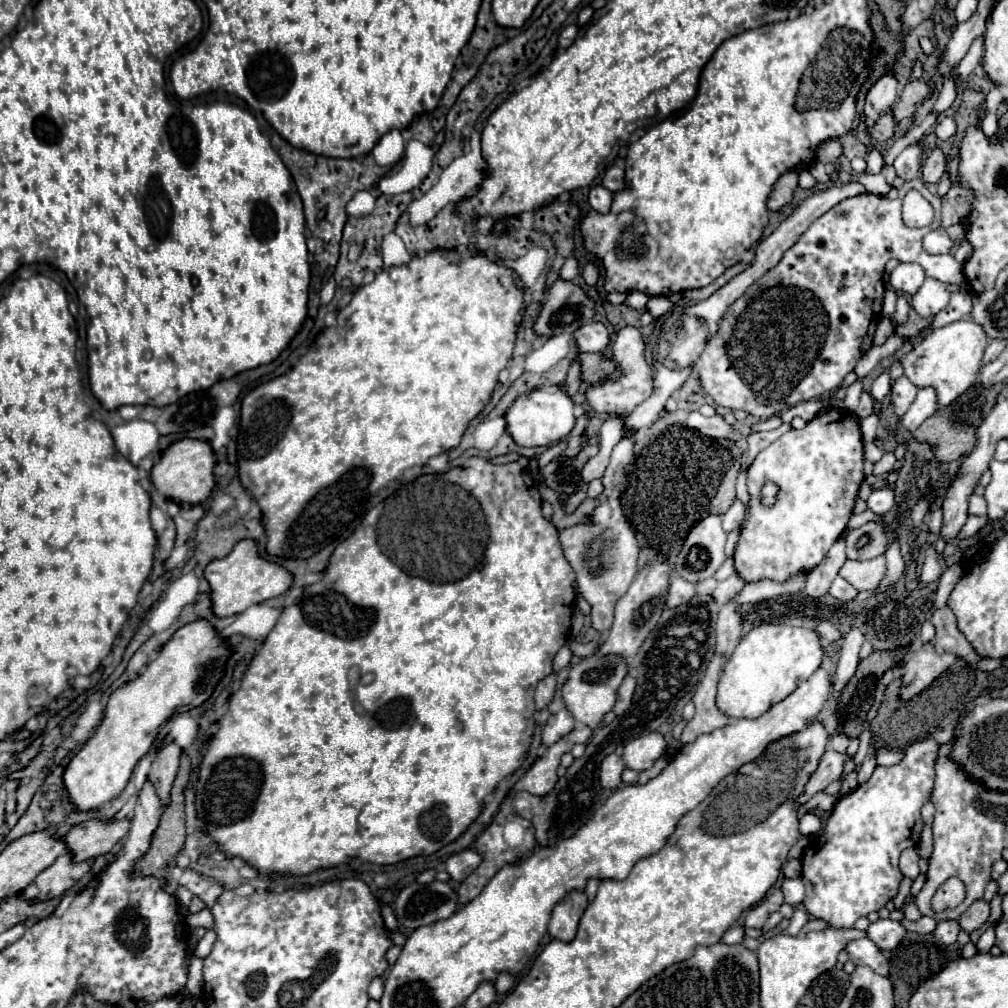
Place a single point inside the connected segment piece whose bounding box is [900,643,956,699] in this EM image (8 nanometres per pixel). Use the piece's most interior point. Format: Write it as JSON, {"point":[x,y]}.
{"point":[924,665]}

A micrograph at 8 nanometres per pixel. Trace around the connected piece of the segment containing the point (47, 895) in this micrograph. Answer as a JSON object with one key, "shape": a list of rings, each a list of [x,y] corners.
{"shape":[[[68,851],[60,855],[46,871],[36,877],[36,885],[40,887],[36,901],[46,901],[72,889],[92,869],[92,863],[94,861],[72,861],[72,853]]]}

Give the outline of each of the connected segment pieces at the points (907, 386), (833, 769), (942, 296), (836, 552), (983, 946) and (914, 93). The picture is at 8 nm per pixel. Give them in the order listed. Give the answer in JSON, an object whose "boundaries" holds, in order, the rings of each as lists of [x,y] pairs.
{"boundaries":[[[[900,377],[894,383],[894,387],[892,387],[892,407],[894,407],[894,413],[898,417],[902,417],[908,411],[908,407],[916,399],[916,393],[918,393],[918,389],[916,389],[916,385],[912,385],[908,381],[908,377]]],[[[828,749],[820,761],[820,767],[818,771],[810,777],[808,785],[806,785],[806,791],[804,795],[798,799],[798,803],[806,803],[814,793],[826,789],[832,781],[838,781],[840,775],[842,775],[842,769],[844,769],[844,763],[850,761],[852,757],[848,753],[838,753],[834,749]]],[[[926,279],[924,285],[916,291],[916,297],[912,297],[912,307],[914,311],[928,319],[934,317],[938,311],[942,311],[950,301],[950,293],[942,281],[936,279]]],[[[840,537],[832,545],[832,549],[824,557],[824,561],[814,571],[808,573],[808,577],[806,577],[806,593],[810,597],[822,597],[828,591],[830,583],[834,581],[834,577],[840,571],[840,565],[844,565],[844,561],[846,561],[844,547],[846,547],[846,537]]],[[[988,927],[986,931],[984,931],[984,935],[980,937],[980,941],[978,941],[978,951],[980,953],[988,953],[992,947],[995,945],[996,936],[995,936],[995,928],[994,927]]],[[[912,79],[904,87],[904,91],[902,91],[902,95],[900,95],[898,103],[896,103],[896,109],[892,113],[894,119],[896,121],[912,119],[916,115],[916,109],[930,99],[930,93],[932,93],[932,87],[928,83],[918,81],[918,79]]]]}

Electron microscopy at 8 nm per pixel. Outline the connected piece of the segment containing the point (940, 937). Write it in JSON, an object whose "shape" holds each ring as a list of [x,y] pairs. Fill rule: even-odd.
{"shape":[[[940,921],[934,931],[934,937],[938,945],[952,945],[956,943],[958,933],[960,933],[960,925],[956,921]]]}

